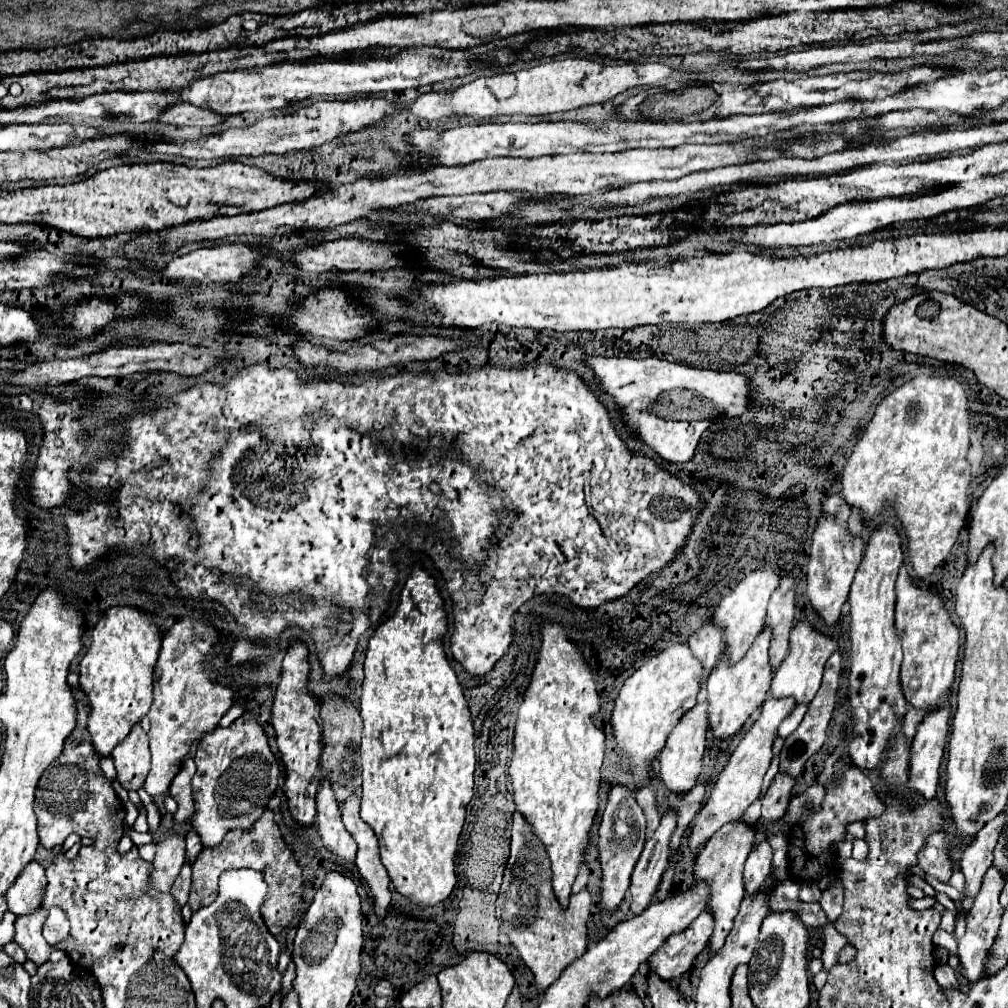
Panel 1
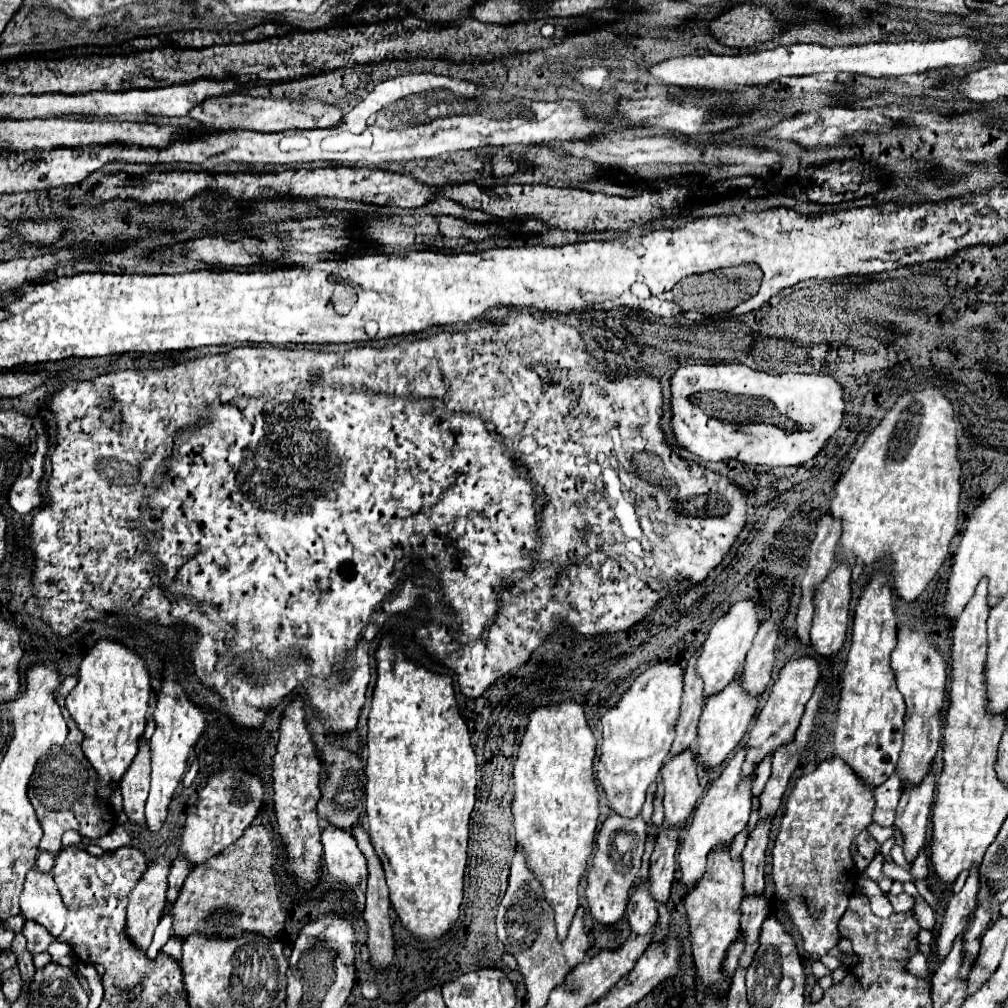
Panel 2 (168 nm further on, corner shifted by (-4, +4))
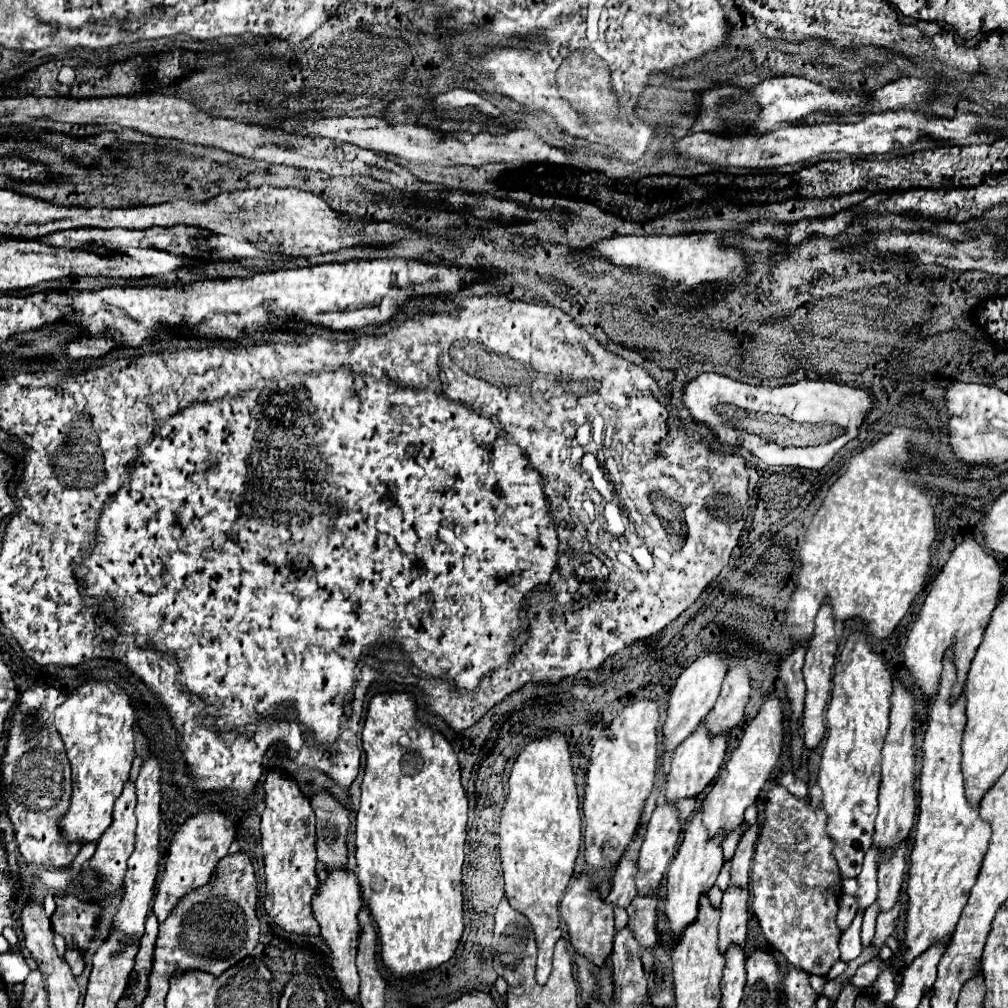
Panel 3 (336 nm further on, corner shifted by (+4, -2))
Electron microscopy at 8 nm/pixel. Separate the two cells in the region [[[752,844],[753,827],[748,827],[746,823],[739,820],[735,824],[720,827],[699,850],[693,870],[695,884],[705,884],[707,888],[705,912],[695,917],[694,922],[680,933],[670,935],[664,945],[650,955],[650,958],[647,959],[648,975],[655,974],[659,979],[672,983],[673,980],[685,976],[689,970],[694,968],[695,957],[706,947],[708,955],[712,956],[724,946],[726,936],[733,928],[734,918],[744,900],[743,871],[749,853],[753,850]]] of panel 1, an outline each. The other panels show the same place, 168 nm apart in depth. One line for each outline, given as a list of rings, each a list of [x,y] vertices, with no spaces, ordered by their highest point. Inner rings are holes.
[[[742,820],[735,824],[720,827],[708,842],[699,850],[694,862],[695,884],[705,884],[708,897],[705,900],[705,912],[713,918],[713,933],[709,938],[708,955],[712,956],[724,946],[726,936],[733,928],[733,921],[744,900],[743,871],[745,862],[753,844],[753,827],[748,827]]]
[[[708,912],[700,913],[686,929],[670,935],[664,945],[650,955],[648,975],[655,974],[671,983],[685,976],[694,968],[695,957],[706,949],[712,933],[713,918]]]

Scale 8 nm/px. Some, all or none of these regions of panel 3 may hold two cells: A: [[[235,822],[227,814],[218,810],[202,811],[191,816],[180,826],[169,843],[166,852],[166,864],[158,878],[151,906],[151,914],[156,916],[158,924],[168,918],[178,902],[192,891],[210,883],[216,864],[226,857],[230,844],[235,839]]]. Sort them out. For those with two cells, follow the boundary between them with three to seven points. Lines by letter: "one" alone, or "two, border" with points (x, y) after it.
A: one

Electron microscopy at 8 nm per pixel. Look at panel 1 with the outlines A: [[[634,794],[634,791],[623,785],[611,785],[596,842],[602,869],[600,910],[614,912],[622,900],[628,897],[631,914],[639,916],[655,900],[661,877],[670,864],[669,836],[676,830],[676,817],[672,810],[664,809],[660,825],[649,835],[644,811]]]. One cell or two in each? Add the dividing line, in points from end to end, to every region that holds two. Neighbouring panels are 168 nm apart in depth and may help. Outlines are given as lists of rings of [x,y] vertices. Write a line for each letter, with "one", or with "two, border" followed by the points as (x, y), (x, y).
A: two, border (648, 834), (630, 876), (628, 896)

